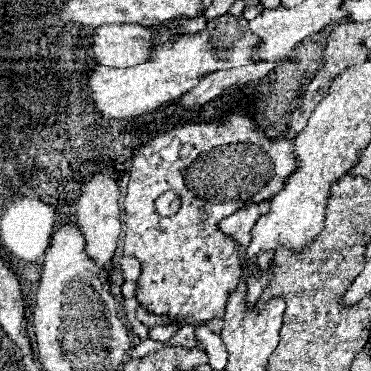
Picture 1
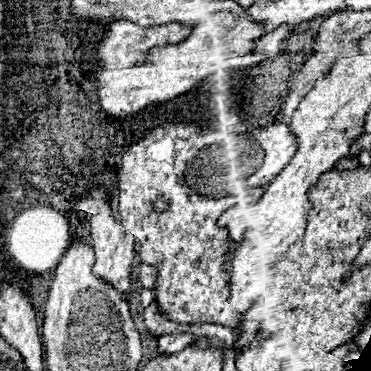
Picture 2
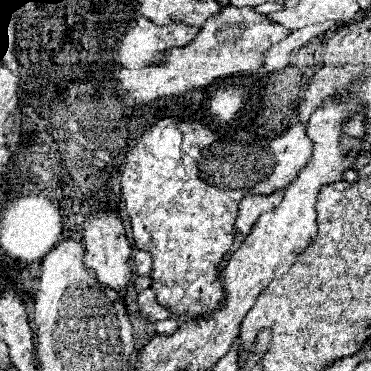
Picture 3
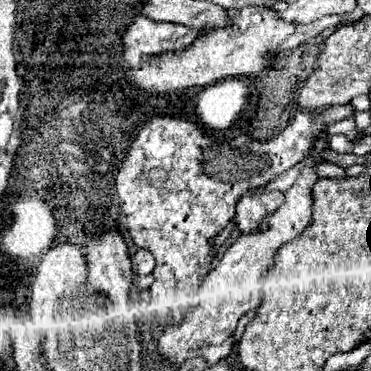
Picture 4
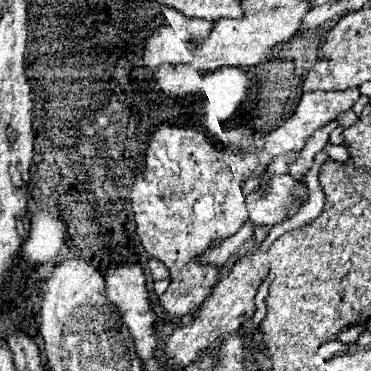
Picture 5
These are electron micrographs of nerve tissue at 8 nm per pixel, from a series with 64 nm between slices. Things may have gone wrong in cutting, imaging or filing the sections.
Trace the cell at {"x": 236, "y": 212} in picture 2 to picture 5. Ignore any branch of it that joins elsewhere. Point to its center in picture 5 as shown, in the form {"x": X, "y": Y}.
{"x": 268, "y": 209}

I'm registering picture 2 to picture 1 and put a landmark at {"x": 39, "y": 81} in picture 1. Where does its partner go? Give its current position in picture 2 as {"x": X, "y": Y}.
{"x": 32, "y": 83}

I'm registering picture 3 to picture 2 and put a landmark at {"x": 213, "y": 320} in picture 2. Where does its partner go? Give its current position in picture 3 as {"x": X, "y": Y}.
{"x": 203, "y": 310}

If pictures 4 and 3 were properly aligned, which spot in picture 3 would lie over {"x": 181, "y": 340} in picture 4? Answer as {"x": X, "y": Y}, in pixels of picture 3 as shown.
{"x": 176, "y": 340}

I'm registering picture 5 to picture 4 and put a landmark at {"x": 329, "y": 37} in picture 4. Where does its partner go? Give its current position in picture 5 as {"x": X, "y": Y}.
{"x": 329, "y": 26}

